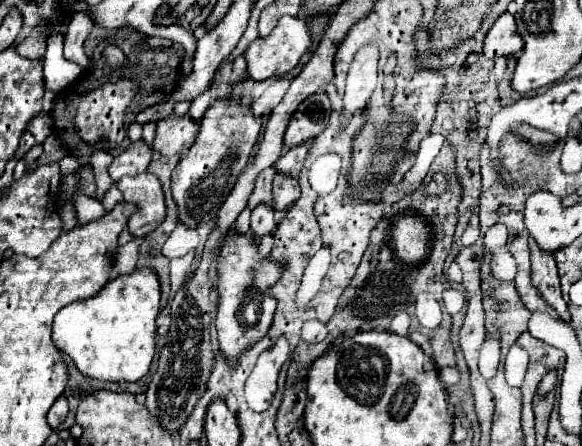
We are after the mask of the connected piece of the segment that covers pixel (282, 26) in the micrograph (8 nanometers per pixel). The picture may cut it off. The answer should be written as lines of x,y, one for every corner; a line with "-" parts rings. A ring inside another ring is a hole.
282,16
278,26
272,30
272,34
256,38
244,52
246,62
248,62
248,76
254,80
282,76
298,66
300,58
310,52
310,46
312,46
312,36
310,36
310,28
306,20
298,16

